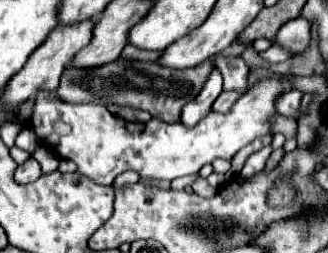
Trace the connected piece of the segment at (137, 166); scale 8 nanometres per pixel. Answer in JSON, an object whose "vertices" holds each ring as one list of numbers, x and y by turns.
{"vertices":[[264,78,248,90,230,112,210,112,194,128,168,124,152,118,150,122,128,122,114,116,102,104,70,104,56,94,38,92,34,100,32,128,42,144,48,144,60,158,72,160,78,172,96,184,112,184,120,172,134,170,142,180,174,180,198,174,204,164,216,158,230,160,240,148,254,138,270,134,270,118,276,114,274,100,292,86,278,78]]}

